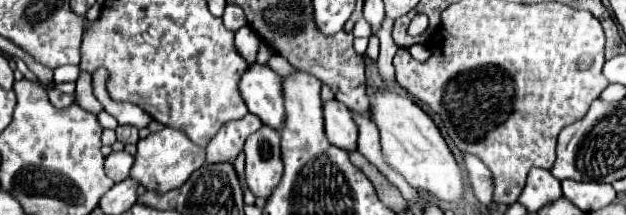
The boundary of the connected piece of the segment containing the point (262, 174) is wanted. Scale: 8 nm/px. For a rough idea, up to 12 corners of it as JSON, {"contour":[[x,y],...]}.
{"contour":[[263,125],[245,141],[245,177],[267,199],[281,181],[279,133]]}

